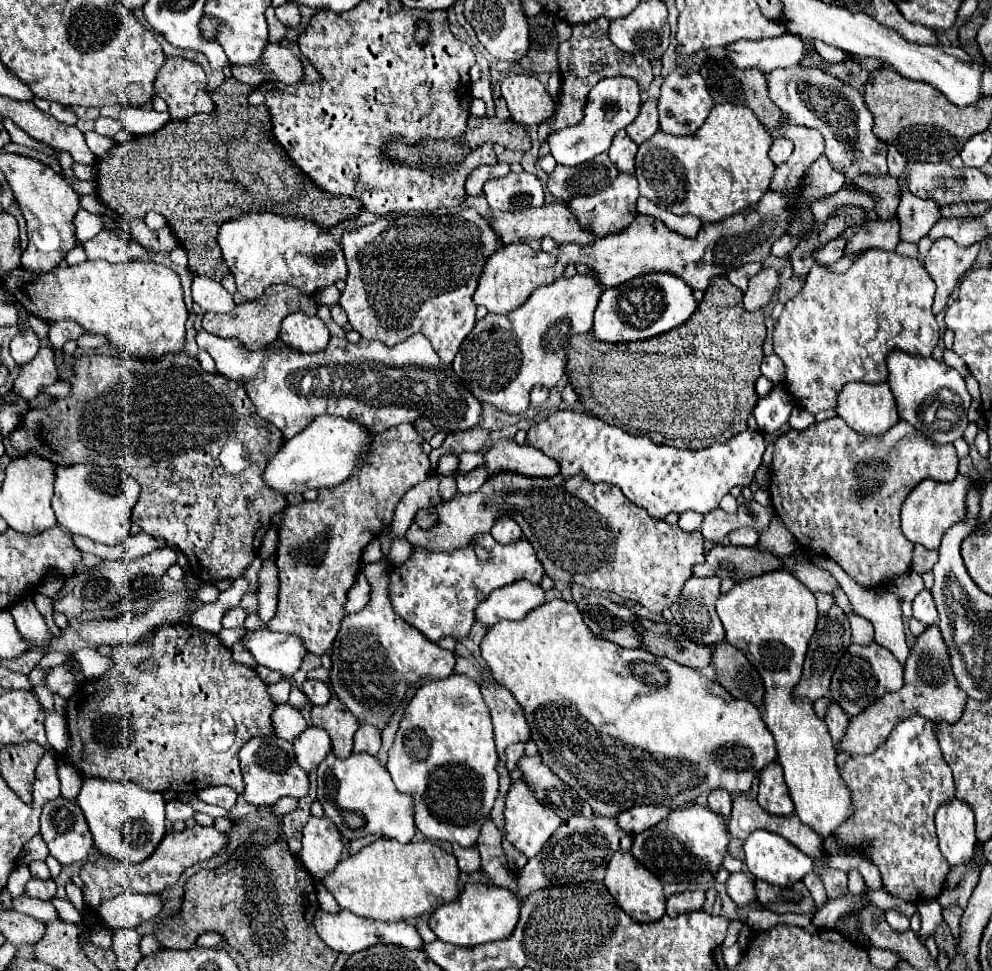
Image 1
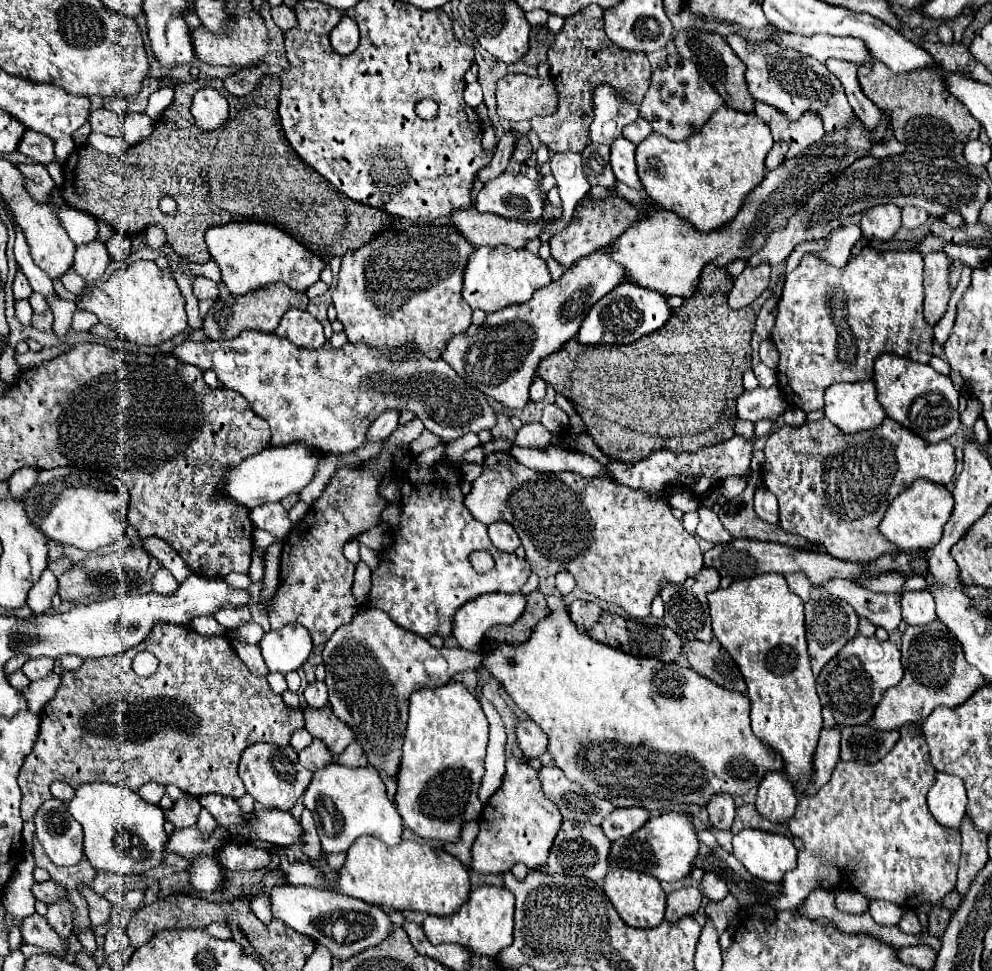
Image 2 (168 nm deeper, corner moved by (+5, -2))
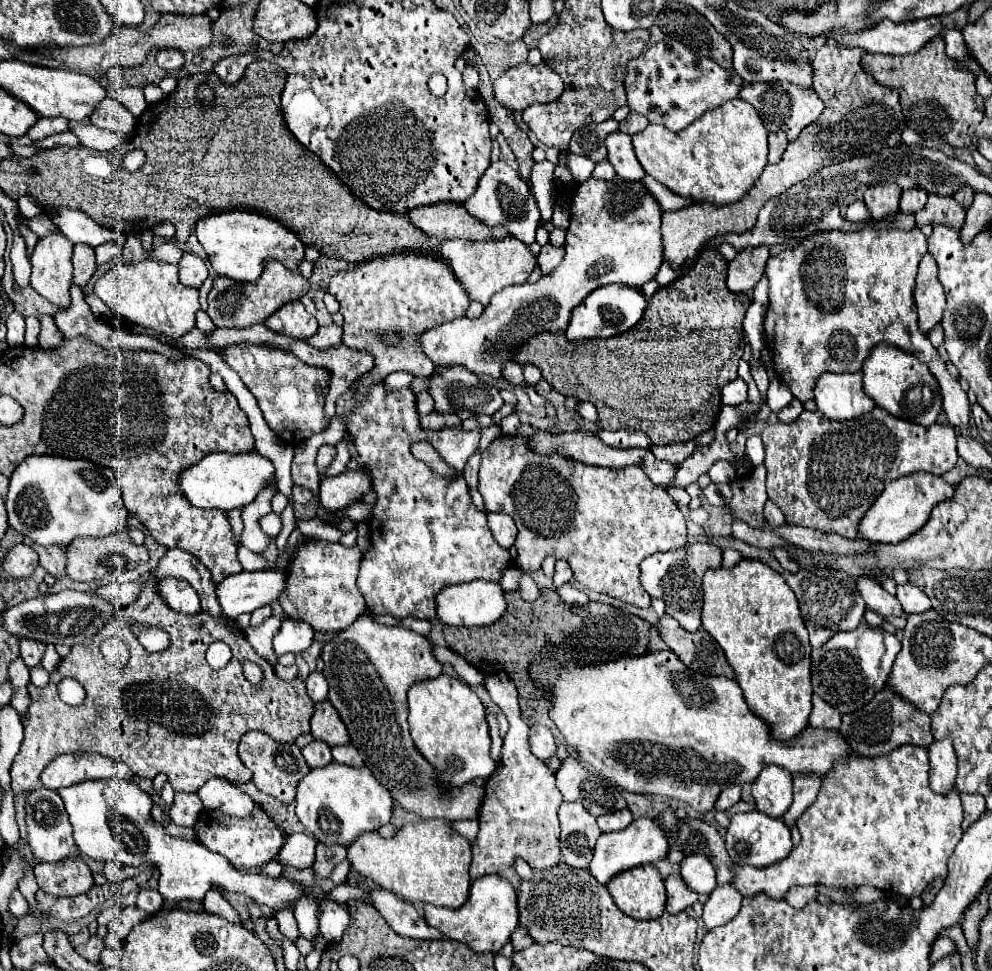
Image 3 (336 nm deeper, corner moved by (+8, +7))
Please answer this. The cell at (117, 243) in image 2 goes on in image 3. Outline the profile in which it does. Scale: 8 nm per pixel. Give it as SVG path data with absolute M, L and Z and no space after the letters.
M108 242L108 244L98 246L94 252L96 252L96 262L98 262L98 264L104 264L104 262L112 262L112 258L120 252L120 248L118 248L116 244Z

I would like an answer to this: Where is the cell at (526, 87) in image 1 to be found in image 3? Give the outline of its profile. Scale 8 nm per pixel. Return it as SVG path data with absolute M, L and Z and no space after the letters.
M544 62L538 66L518 64L494 82L494 98L512 112L522 112L534 102L558 100L564 90L562 78Z

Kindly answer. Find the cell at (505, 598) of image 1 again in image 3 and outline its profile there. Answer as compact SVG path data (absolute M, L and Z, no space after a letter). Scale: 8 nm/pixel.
M474 580L466 584L456 584L440 590L436 594L436 616L442 624L450 626L482 626L482 624L494 624L498 618L502 618L506 610L506 600L504 592L498 582L484 582L484 580Z

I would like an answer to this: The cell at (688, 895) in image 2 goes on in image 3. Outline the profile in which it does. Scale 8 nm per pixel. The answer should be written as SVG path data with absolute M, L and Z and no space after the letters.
M676 874L668 876L664 882L666 882L666 896L668 896L666 912L670 912L670 914L684 912L698 900L698 894L692 892L680 876L676 876Z

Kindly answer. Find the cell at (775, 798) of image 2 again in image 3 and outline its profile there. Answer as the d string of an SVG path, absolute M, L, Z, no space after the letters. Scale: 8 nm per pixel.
M766 766L752 782L756 808L772 818L780 818L792 804L792 774L778 766Z

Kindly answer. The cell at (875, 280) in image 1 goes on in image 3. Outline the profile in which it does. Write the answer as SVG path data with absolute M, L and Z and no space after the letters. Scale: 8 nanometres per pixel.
M864 226L858 230L820 230L810 234L794 248L772 256L766 262L764 276L768 278L768 318L766 318L766 346L772 352L774 370L782 382L788 384L790 392L800 400L812 400L814 384L824 372L858 372L868 358L872 346L878 342L888 342L908 354L914 354L920 362L928 366L940 384L942 410L946 412L950 424L968 436L968 416L970 404L966 392L960 388L958 380L950 376L946 364L940 362L938 350L930 344L928 336L920 332L916 306L912 298L914 280L918 272L918 262L926 254L926 236L918 230L900 228L876 228Z

